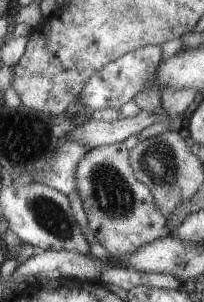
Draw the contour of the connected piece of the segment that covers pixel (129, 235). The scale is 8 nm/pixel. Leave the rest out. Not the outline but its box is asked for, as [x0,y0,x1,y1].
[74,142,169,260]

